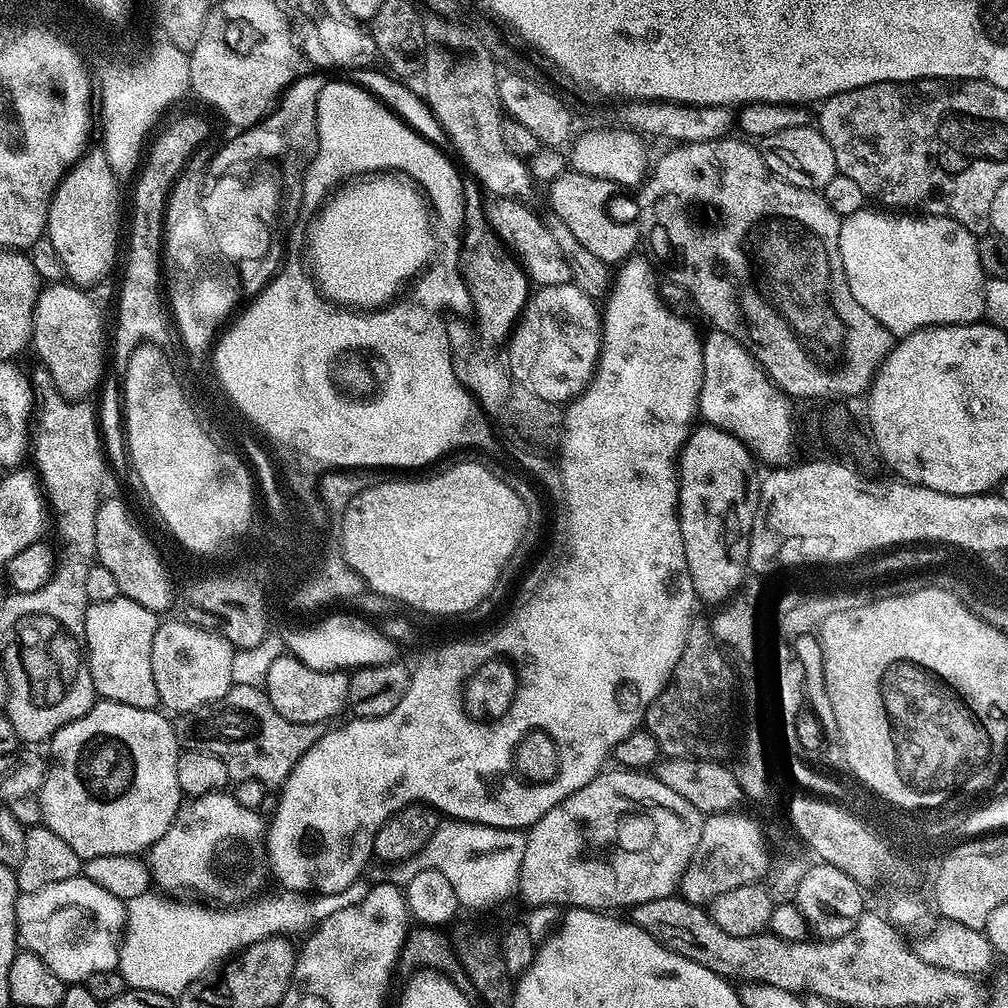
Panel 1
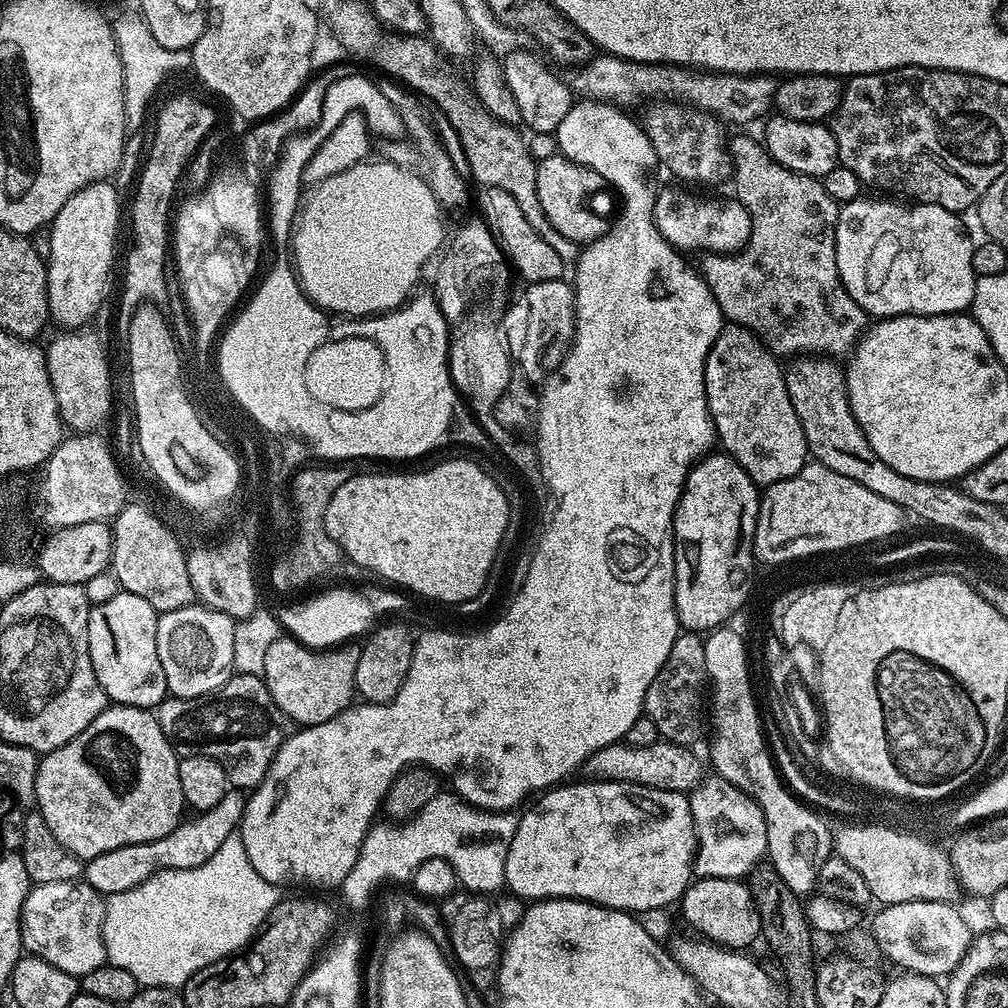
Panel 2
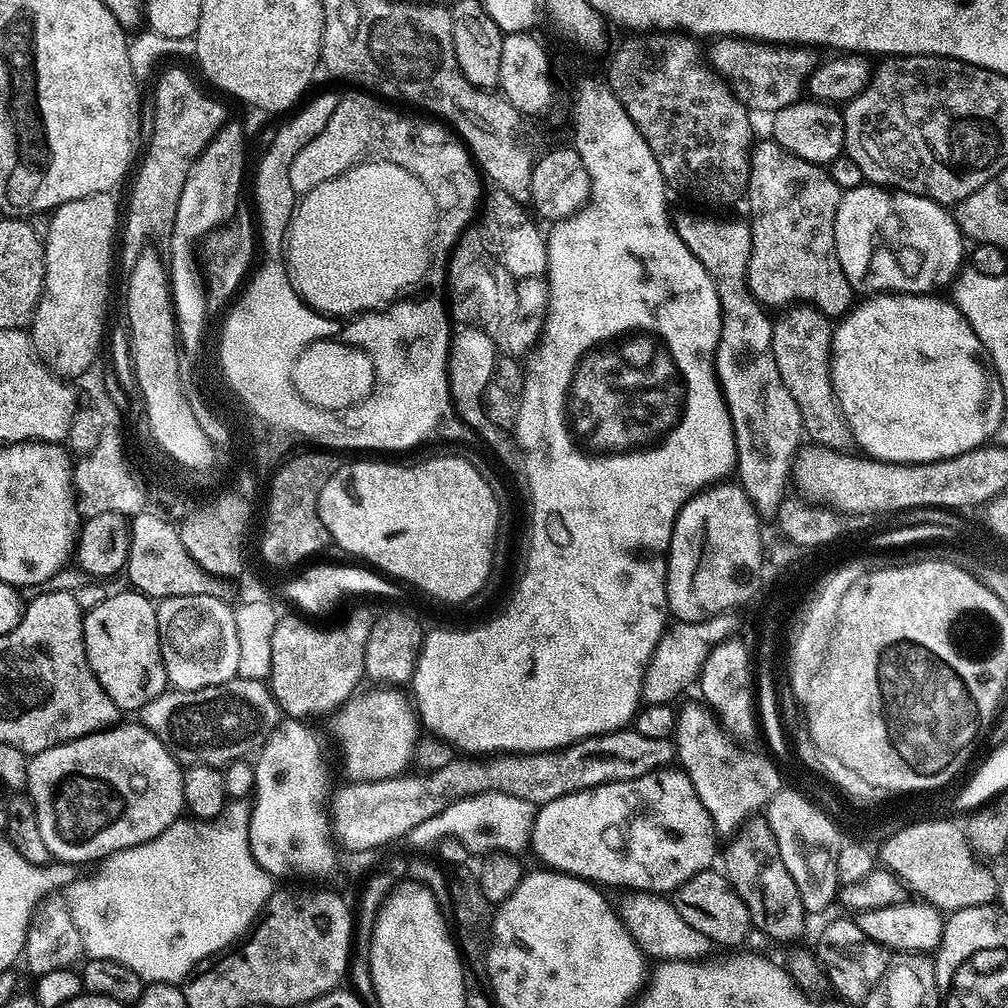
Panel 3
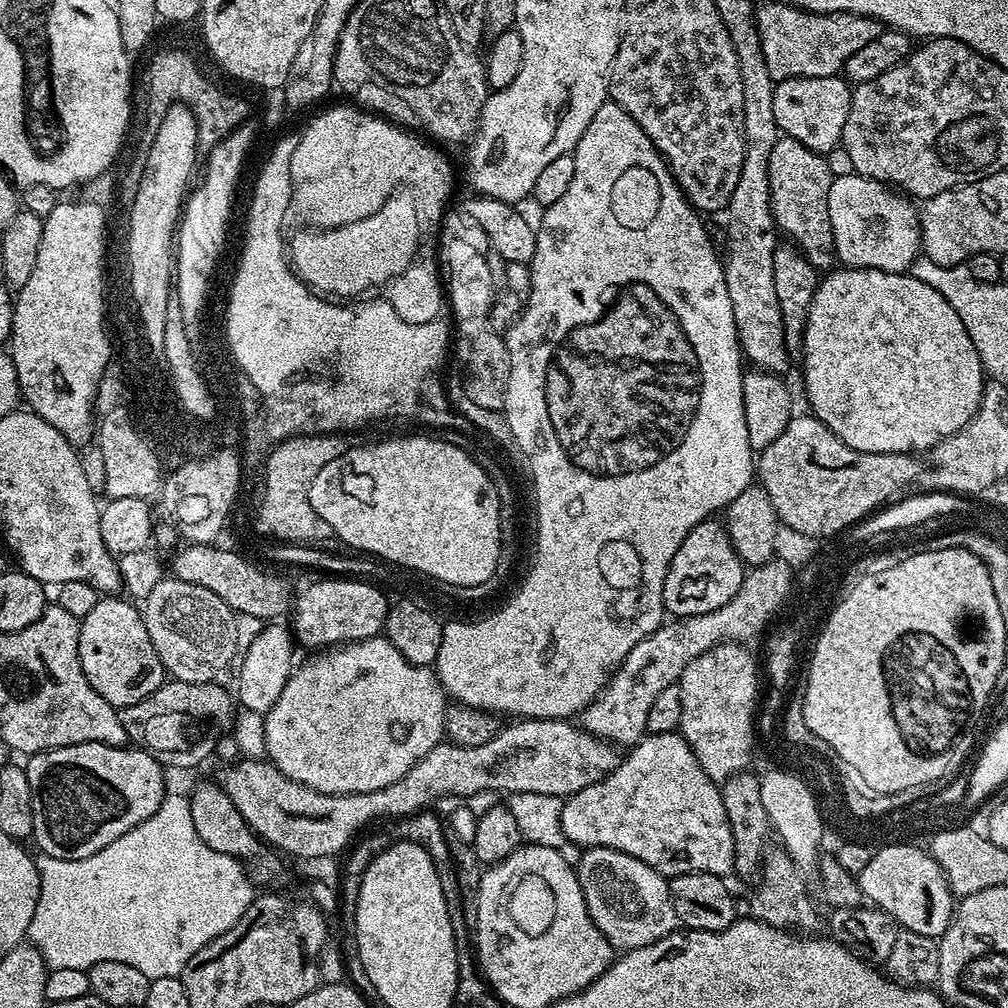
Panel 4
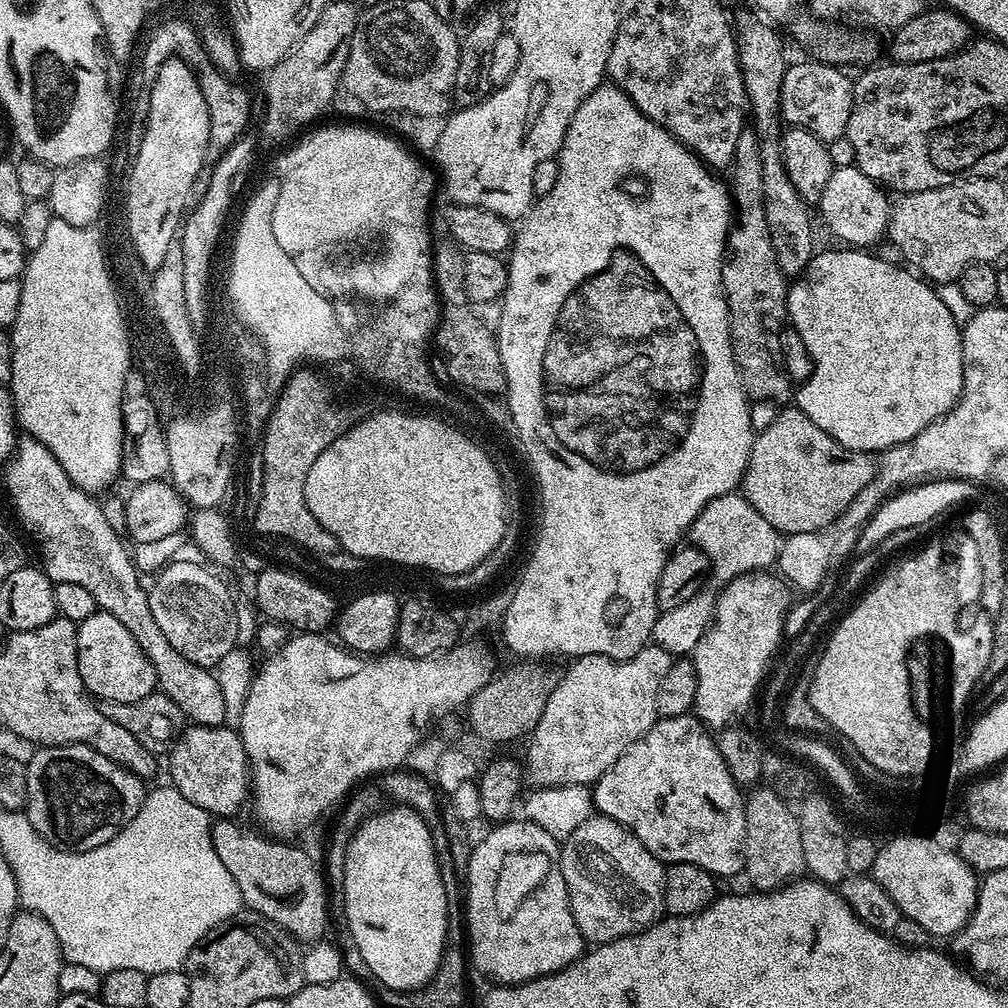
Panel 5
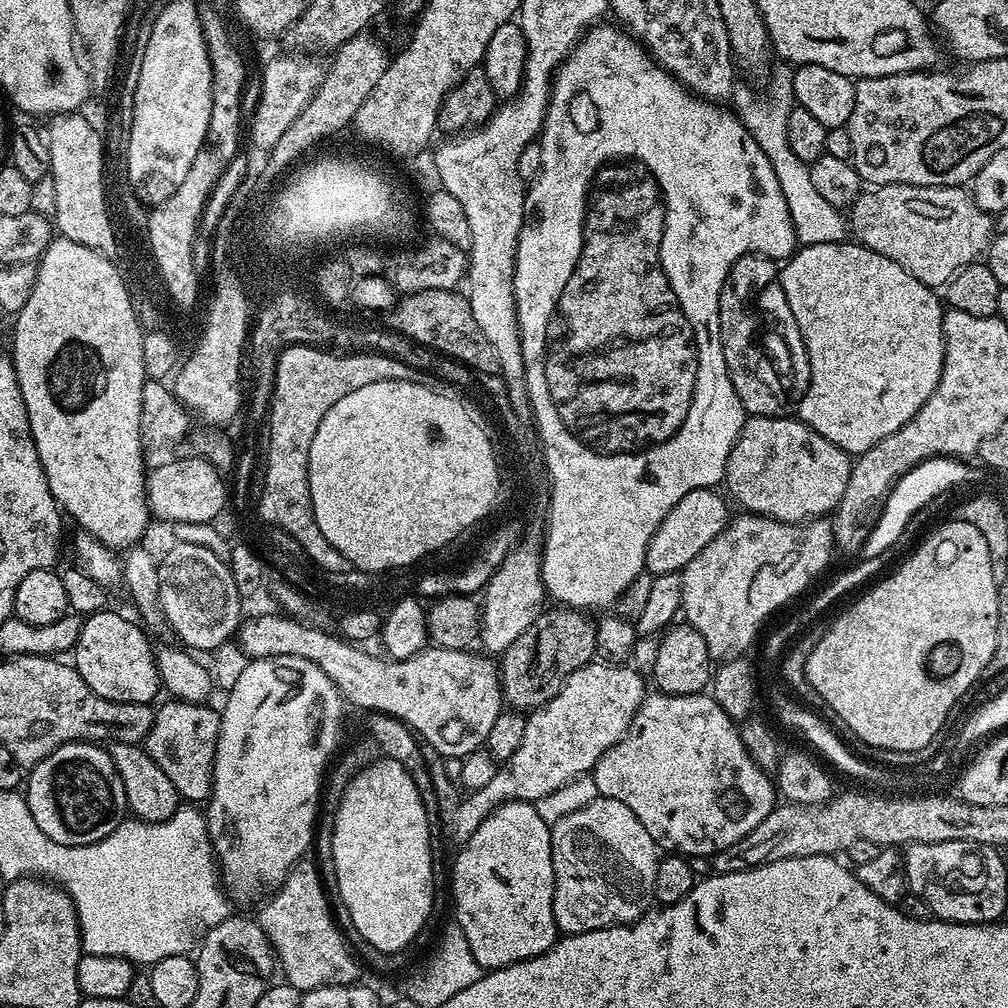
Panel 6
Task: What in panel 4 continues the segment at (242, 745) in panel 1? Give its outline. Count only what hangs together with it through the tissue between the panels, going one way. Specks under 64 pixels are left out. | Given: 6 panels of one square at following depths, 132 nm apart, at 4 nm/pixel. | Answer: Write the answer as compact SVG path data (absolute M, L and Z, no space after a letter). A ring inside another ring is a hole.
M169 679L161 684L154 694L142 698L142 702L134 702L130 706L119 709L122 726L126 726L129 741L137 748L143 748L155 756L161 765L172 768L192 768L215 753L215 744L220 736L225 735L233 727L238 713L238 704L233 693L227 692L218 682L210 684L191 684L181 680Z

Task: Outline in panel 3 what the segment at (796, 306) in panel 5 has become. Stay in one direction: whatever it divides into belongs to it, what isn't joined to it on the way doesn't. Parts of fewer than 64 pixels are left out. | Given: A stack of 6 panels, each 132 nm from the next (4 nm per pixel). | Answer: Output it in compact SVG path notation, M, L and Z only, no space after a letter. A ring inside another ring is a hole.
M882 292L861 300L832 334L832 385L855 447L873 460L929 464L989 443L1004 420L1006 397L978 334L970 330L970 322L951 299L943 300L940 294Z

